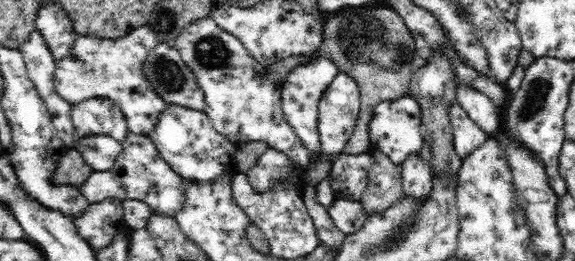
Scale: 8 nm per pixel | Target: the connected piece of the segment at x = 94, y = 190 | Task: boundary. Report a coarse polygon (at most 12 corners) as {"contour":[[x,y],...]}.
{"contour":[[129,131],[108,171],[80,186],[91,203],[142,201],[175,218],[188,180],[148,135]]}

